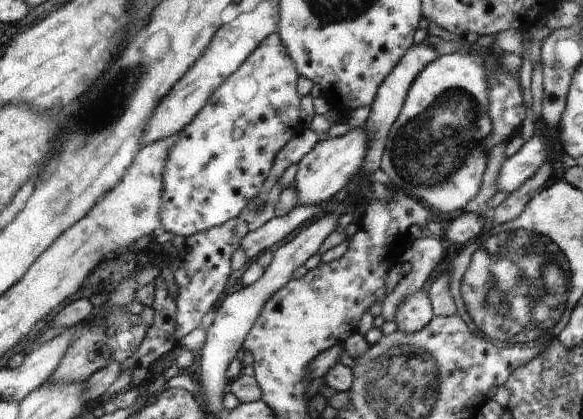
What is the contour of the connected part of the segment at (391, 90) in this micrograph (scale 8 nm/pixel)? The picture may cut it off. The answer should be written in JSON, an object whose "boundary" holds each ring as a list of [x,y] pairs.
{"boundary":[[[427,41],[421,42],[421,44],[414,44],[408,54],[404,56],[399,66],[388,76],[388,79],[380,85],[380,89],[376,93],[376,101],[371,106],[371,114],[364,125],[364,128],[369,130],[369,154],[365,163],[365,174],[375,173],[375,171],[380,168],[387,134],[389,130],[391,130],[391,126],[395,123],[395,120],[399,117],[399,114],[401,114],[411,84],[413,84],[415,78],[421,73],[421,70],[424,70],[425,66],[428,66],[437,58],[435,48],[429,46]]]}

